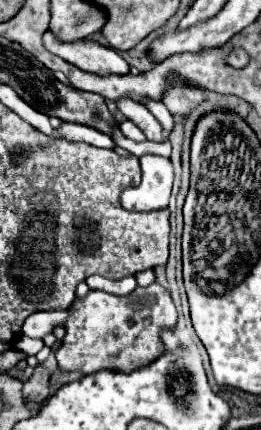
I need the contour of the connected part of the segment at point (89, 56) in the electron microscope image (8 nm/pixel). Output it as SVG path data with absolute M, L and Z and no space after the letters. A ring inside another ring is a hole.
M50 31L44 33L44 47L62 57L64 61L76 65L78 69L94 75L128 75L130 65L118 55L118 51L102 47L94 41L74 41L60 43Z

